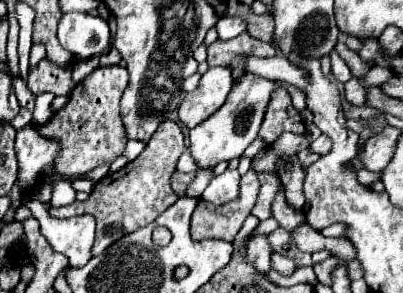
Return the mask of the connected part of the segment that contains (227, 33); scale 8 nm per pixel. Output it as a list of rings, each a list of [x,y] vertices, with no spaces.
[[[222,16],[216,24],[216,30],[218,30],[220,40],[236,38],[242,32],[246,32],[246,20],[242,16]]]

